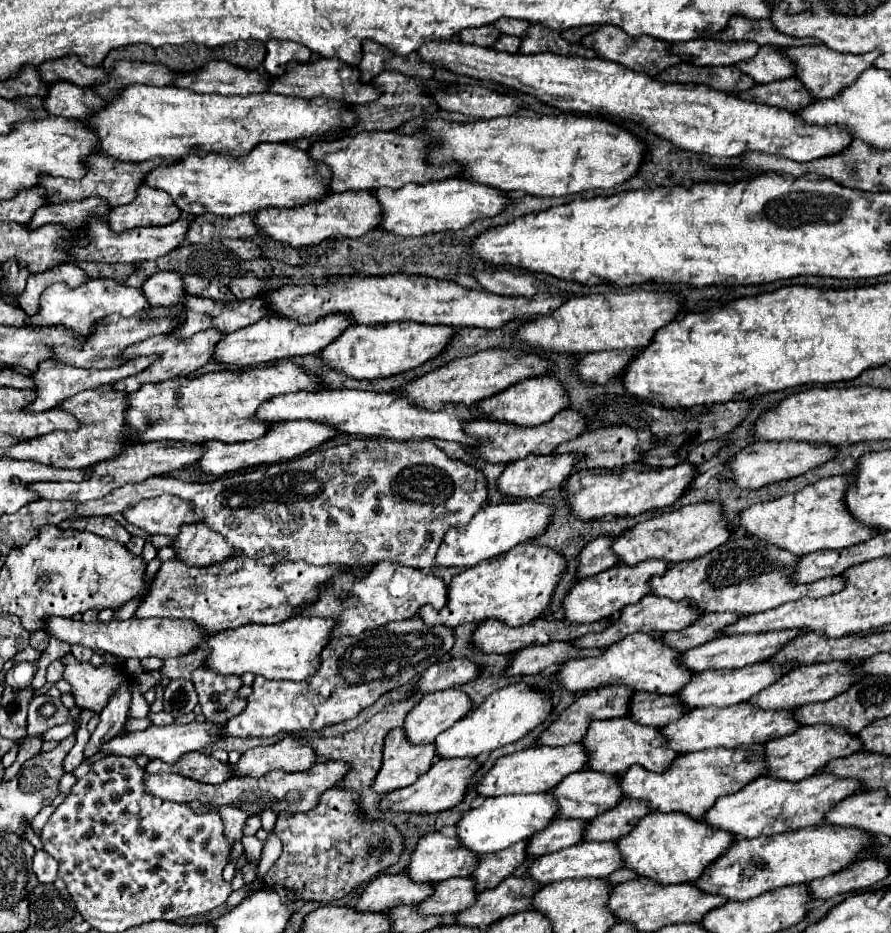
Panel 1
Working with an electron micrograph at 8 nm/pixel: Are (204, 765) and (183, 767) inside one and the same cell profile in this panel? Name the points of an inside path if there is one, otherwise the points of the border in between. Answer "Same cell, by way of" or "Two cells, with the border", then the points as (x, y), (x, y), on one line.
Same cell, by way of (184, 765)

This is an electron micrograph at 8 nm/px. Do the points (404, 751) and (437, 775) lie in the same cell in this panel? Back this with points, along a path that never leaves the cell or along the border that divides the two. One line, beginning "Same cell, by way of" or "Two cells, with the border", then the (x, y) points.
Two cells, with the border (382, 795), (392, 792), (392, 790), (415, 784), (422, 774), (426, 774), (430, 770), (434, 765), (435, 759), (438, 758)

